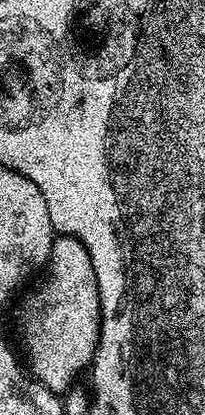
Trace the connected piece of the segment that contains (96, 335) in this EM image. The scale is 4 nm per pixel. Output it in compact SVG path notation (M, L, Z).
M57 236L52 242L52 250L48 263L42 270L40 282L29 291L20 305L20 314L16 321L20 324L20 345L26 369L35 380L52 393L63 395L73 388L76 376L87 370L96 357L96 348L100 338L100 300L98 299L94 263L90 263L90 255L86 247L77 237Z

